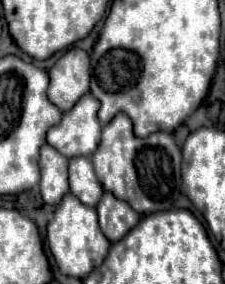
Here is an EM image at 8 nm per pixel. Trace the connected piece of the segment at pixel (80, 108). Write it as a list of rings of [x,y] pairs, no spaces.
[[[84,95],[72,111],[62,115],[62,121],[48,129],[46,141],[62,153],[66,159],[72,157],[90,157],[100,143],[100,121],[98,121],[100,103],[92,95]]]

